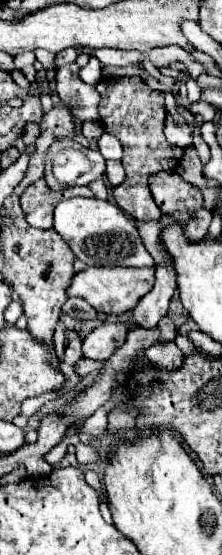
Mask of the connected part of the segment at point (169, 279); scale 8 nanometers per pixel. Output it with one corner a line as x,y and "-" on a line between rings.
170,260
168,266
156,268
154,288
138,302
138,306
130,312
130,316
126,320
120,320
118,316
110,316
108,322
124,322
124,324
136,322
138,326
154,328
160,322
160,318
168,314
168,304
174,290
176,290
176,272

